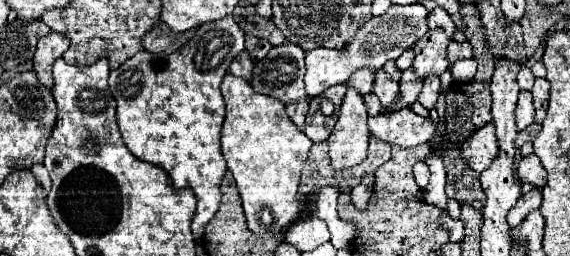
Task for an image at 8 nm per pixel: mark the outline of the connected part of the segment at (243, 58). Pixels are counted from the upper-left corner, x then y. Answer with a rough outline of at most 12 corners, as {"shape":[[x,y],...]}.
{"shape":[[248,51],[238,53],[230,73],[250,81],[252,63]]}

